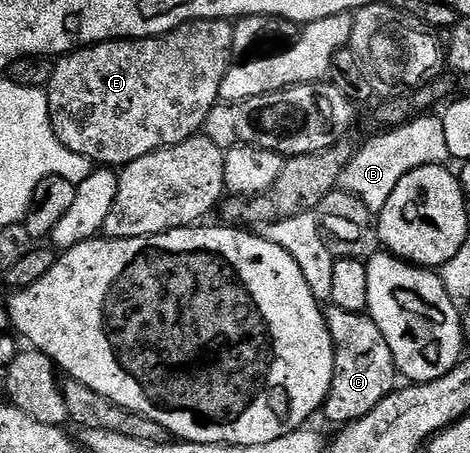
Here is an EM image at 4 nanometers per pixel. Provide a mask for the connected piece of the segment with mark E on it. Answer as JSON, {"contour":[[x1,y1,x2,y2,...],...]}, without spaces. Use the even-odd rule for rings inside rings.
{"contour":[[229,19,190,20,178,28,173,28,170,32,165,32,163,36,146,36,142,40,106,40,102,44,89,44,86,48,76,48,72,52,67,52,65,56,57,57,52,70,52,78,44,89,48,98,52,130,56,138,60,138,60,142,68,146,68,150,88,158,95,165,125,166,136,162,136,158,144,158,144,154,152,154,161,148,176,146,188,138,199,135,206,127,208,114,220,102,220,82,224,82,224,74,228,74,231,63,235,59,232,50,233,29,234,25]]}

